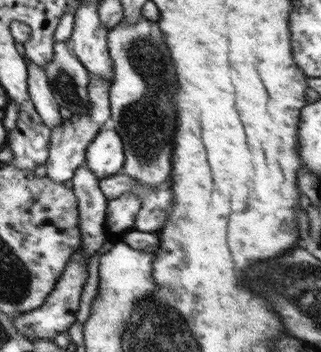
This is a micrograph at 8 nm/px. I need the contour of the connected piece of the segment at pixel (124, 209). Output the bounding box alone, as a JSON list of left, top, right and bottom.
[105,191,141,237]

